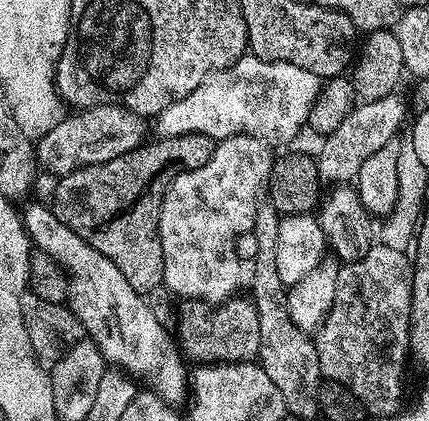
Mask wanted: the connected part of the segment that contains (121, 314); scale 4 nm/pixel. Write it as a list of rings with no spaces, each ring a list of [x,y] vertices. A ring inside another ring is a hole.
[[[48,205],[27,207],[23,225],[30,243],[36,249],[38,246],[63,275],[68,308],[83,324],[87,338],[97,346],[106,363],[138,383],[146,382],[146,387],[165,403],[178,404],[184,398],[186,401],[191,386],[190,371],[185,371],[186,359],[174,335],[165,331],[156,312],[145,303],[146,295],[131,288],[127,276],[103,252],[95,252],[83,236],[75,236]]]

